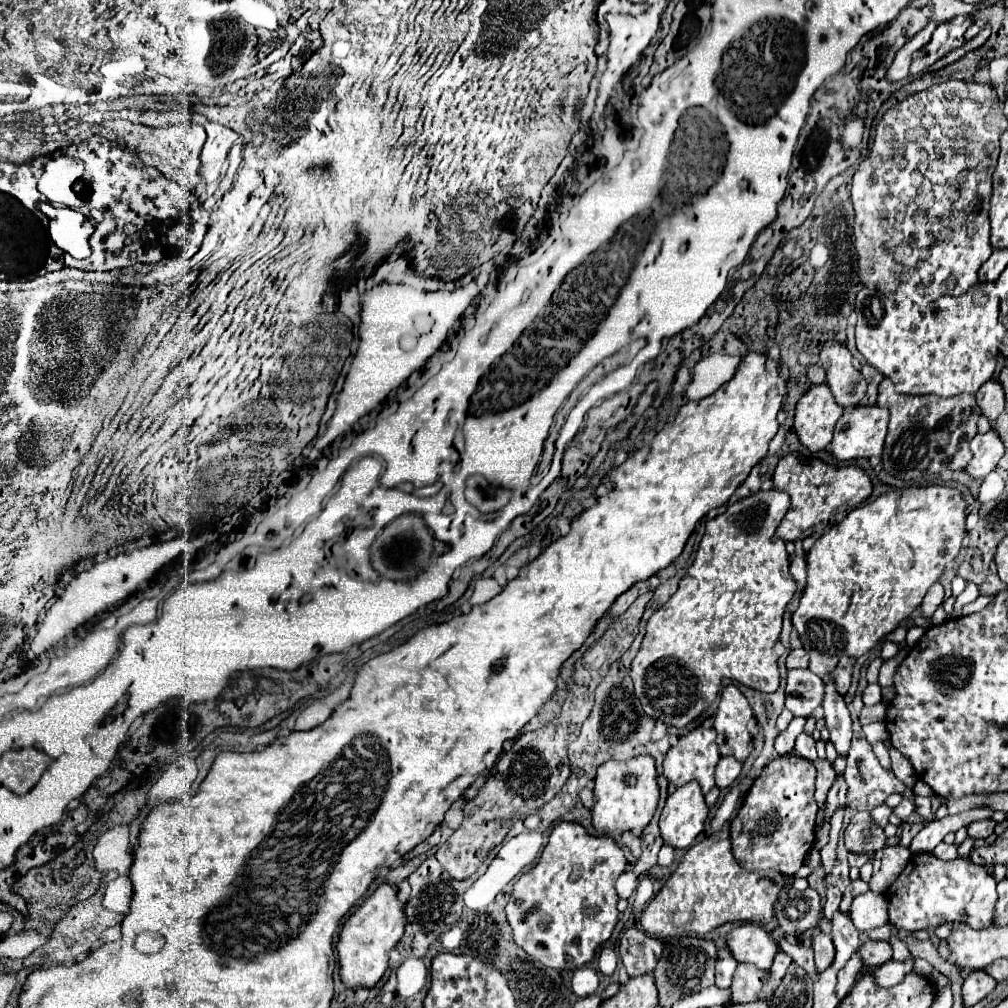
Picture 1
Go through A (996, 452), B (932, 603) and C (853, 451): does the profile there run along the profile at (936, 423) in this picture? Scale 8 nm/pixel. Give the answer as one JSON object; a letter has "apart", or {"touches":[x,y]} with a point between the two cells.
{"A":{"touches":[969,451]},"B":"apart","C":{"touches":[887,425]}}

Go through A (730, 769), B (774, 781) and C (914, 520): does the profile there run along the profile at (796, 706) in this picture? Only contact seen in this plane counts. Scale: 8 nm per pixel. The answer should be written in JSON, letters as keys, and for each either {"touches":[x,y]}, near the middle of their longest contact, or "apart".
{"A":"apart","B":"apart","C":{"touches":[823,680]}}

